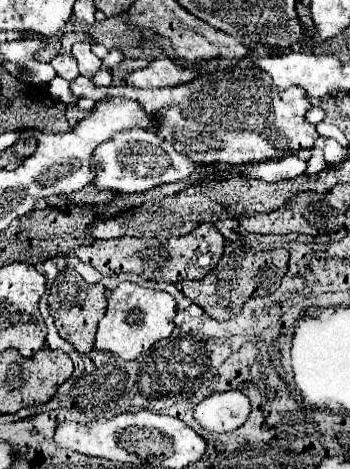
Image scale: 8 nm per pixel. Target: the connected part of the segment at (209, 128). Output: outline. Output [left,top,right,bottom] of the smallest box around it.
[71,67,319,165]

